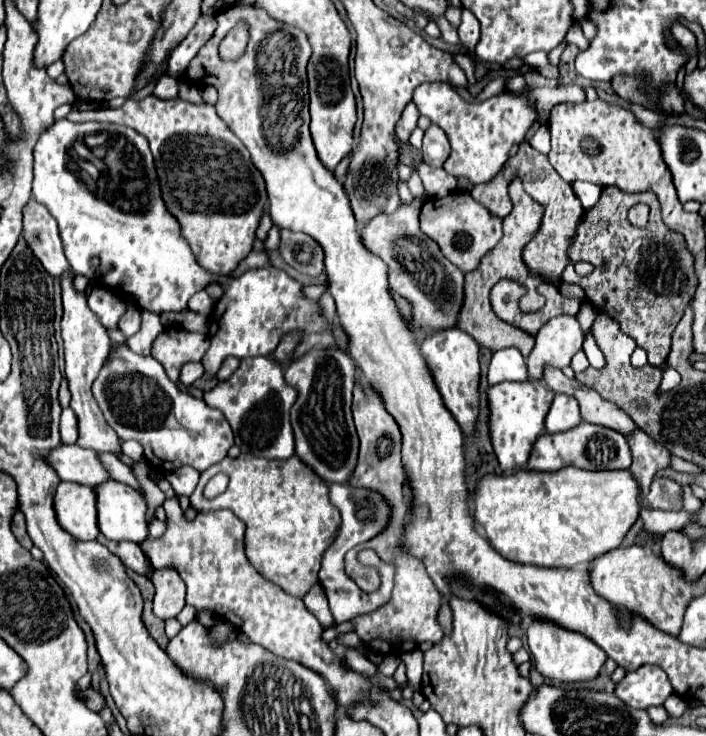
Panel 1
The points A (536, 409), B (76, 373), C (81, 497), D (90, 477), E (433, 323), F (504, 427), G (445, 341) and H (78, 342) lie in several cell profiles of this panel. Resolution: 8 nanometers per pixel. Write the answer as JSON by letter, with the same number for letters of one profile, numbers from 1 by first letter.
{"A":1,"B":2,"C":3,"D":4,"E":5,"F":1,"G":6,"H":2}

